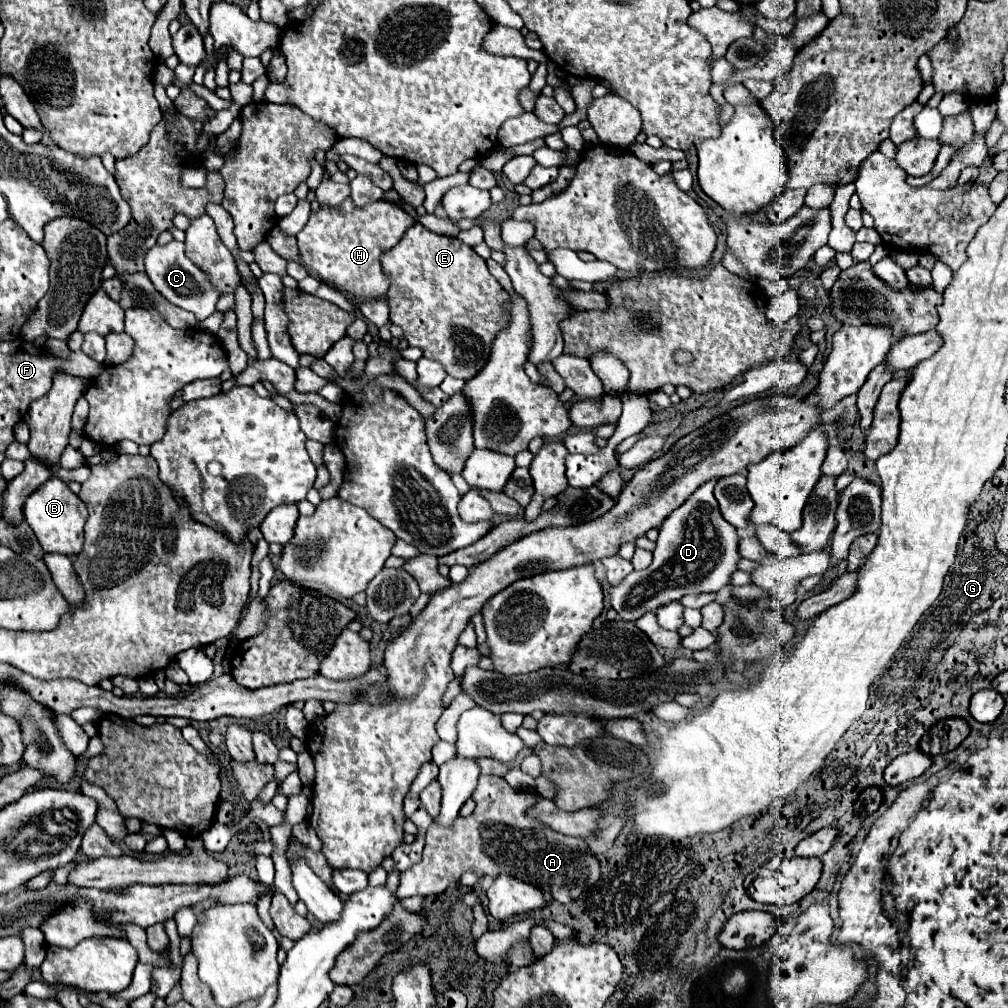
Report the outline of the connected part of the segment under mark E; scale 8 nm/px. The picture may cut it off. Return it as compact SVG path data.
M418 222L392 250L382 254L380 262L390 280L386 292L390 322L404 330L408 344L420 348L426 358L442 362L454 378L476 376L500 330L500 304L508 296L488 272L486 262L462 240L434 234Z

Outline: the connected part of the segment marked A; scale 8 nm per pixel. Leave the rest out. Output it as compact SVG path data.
M480 776L472 792L472 800L476 802L472 816L460 818L452 828L436 828L436 824L428 828L422 860L402 872L402 882L396 892L398 898L442 894L448 886L456 884L466 870L476 870L478 876L492 878L500 872L508 872L548 892L562 904L572 902L584 888L590 888L598 880L600 864L582 838L538 830L544 826L526 814L536 802L536 796L536 792L520 794L500 776Z

